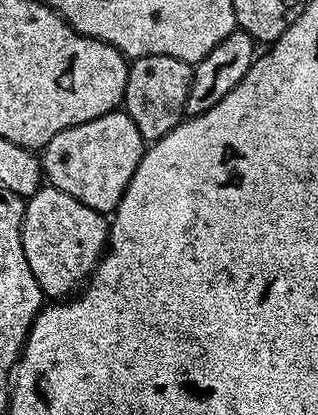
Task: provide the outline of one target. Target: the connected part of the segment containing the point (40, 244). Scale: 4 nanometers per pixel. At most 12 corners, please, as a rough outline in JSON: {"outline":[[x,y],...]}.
{"outline":[[44,184],[23,207],[23,247],[44,295],[90,279],[109,222]]}

